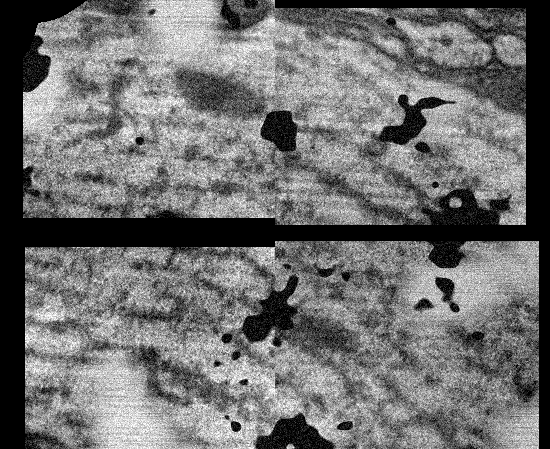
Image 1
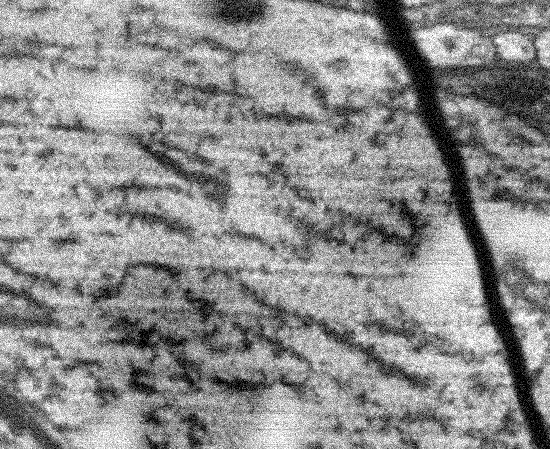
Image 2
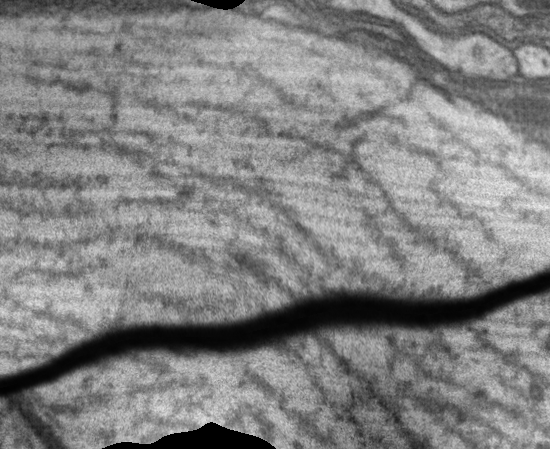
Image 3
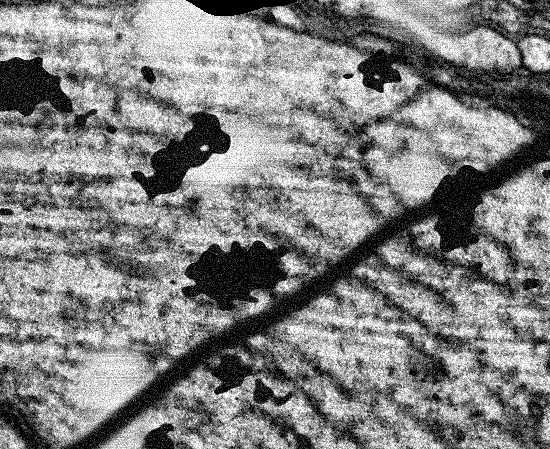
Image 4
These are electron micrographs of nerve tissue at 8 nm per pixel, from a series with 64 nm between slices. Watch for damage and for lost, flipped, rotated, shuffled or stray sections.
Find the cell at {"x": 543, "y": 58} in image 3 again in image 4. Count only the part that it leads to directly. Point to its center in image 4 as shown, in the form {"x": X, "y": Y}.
{"x": 539, "y": 55}

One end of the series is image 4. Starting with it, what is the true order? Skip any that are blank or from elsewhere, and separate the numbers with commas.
4, 3, 2, 1

